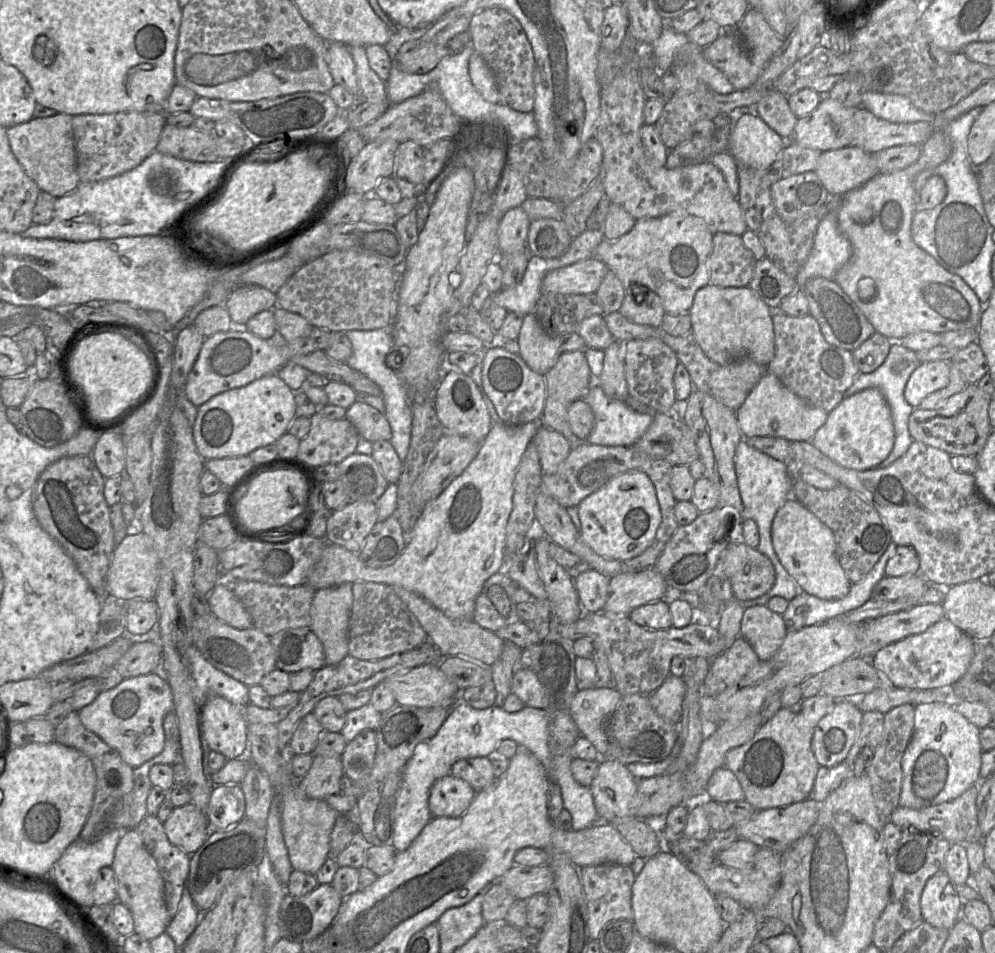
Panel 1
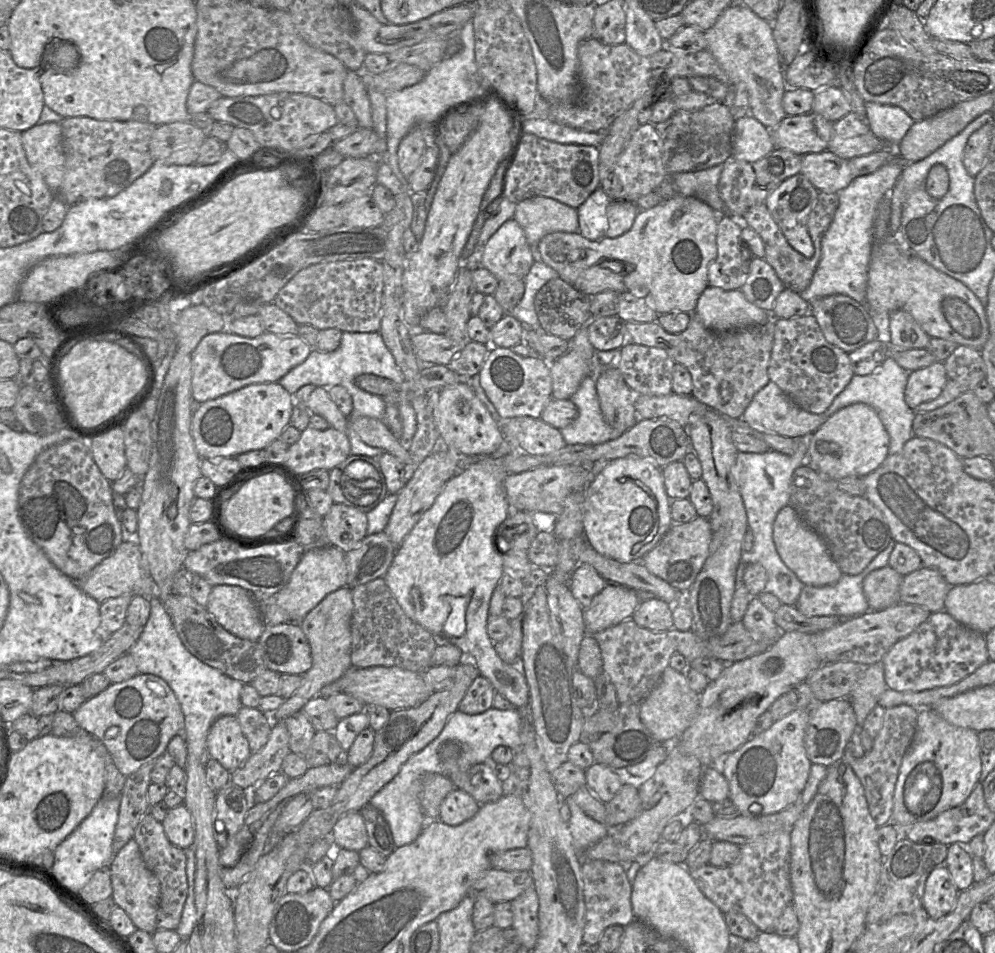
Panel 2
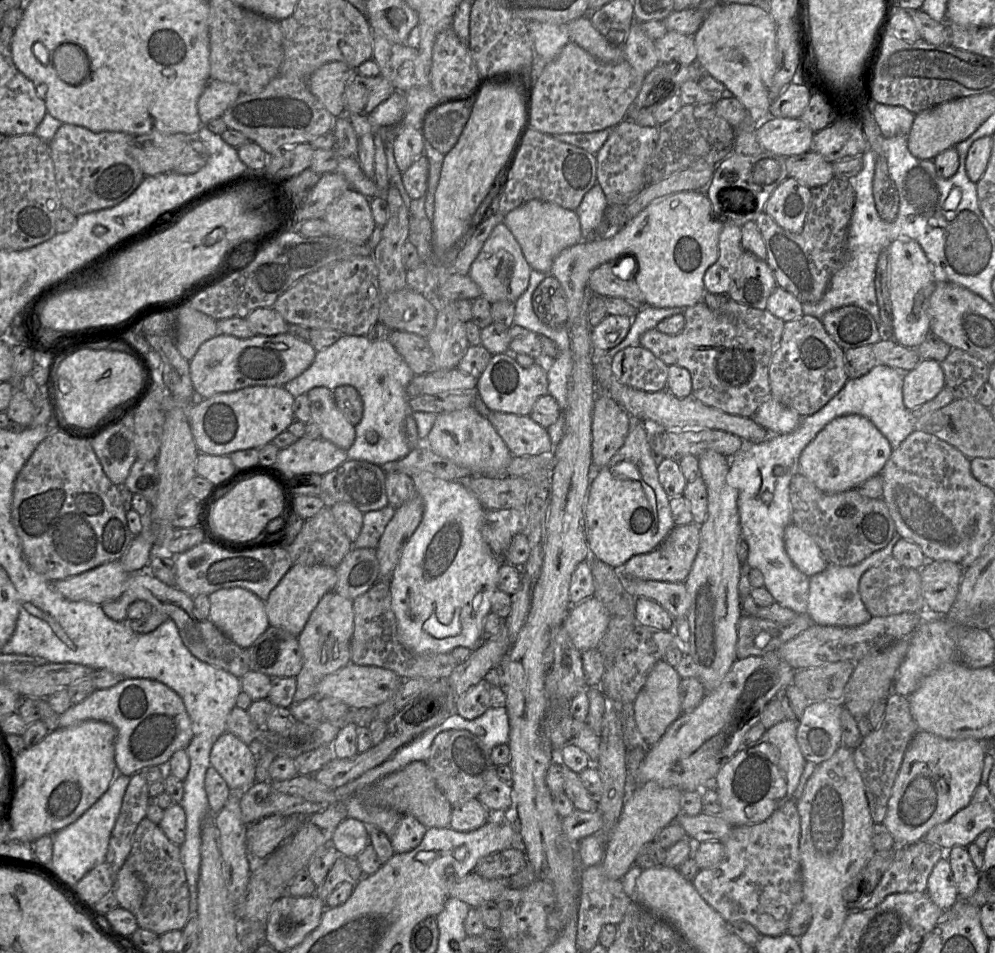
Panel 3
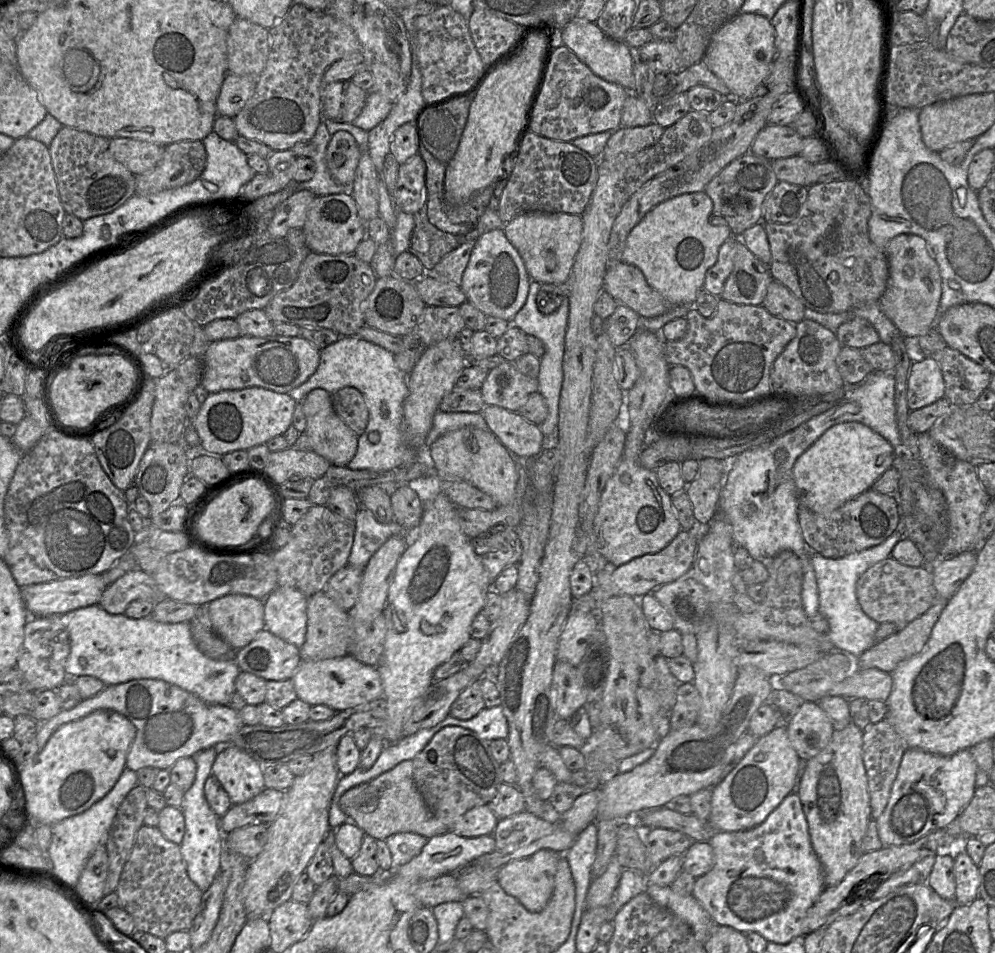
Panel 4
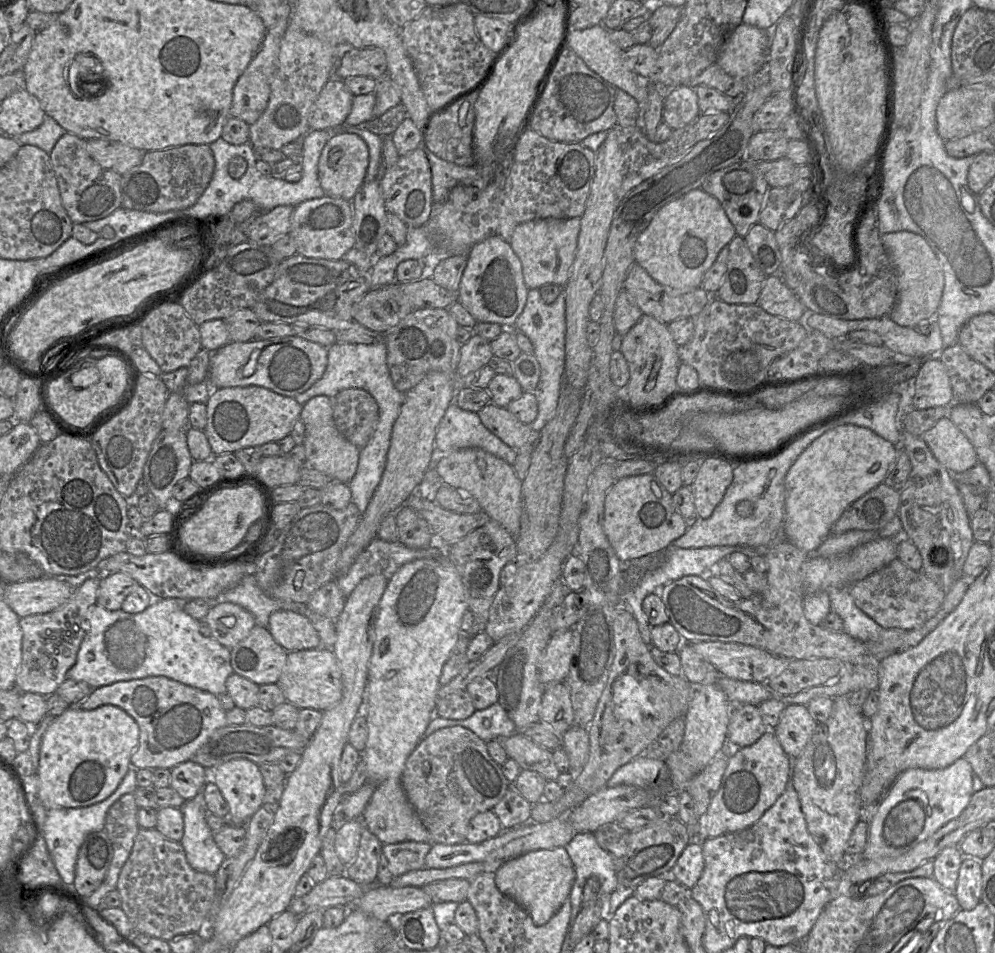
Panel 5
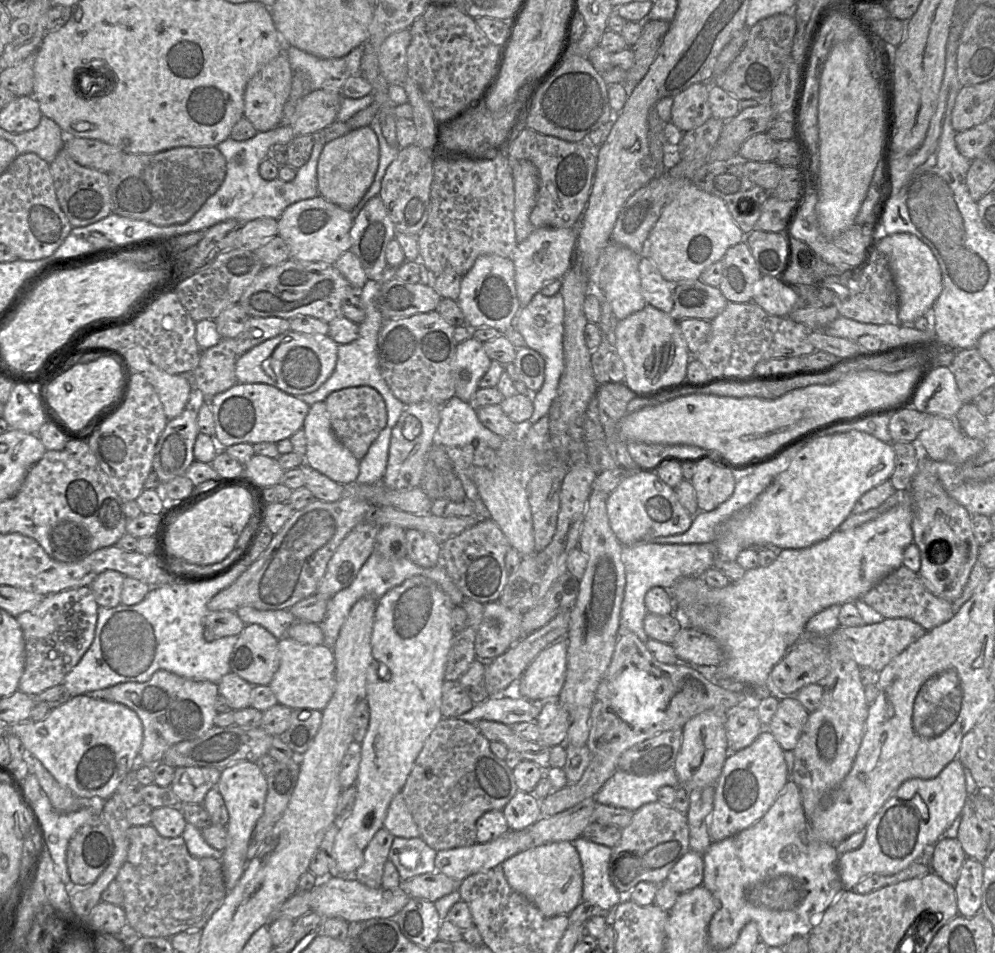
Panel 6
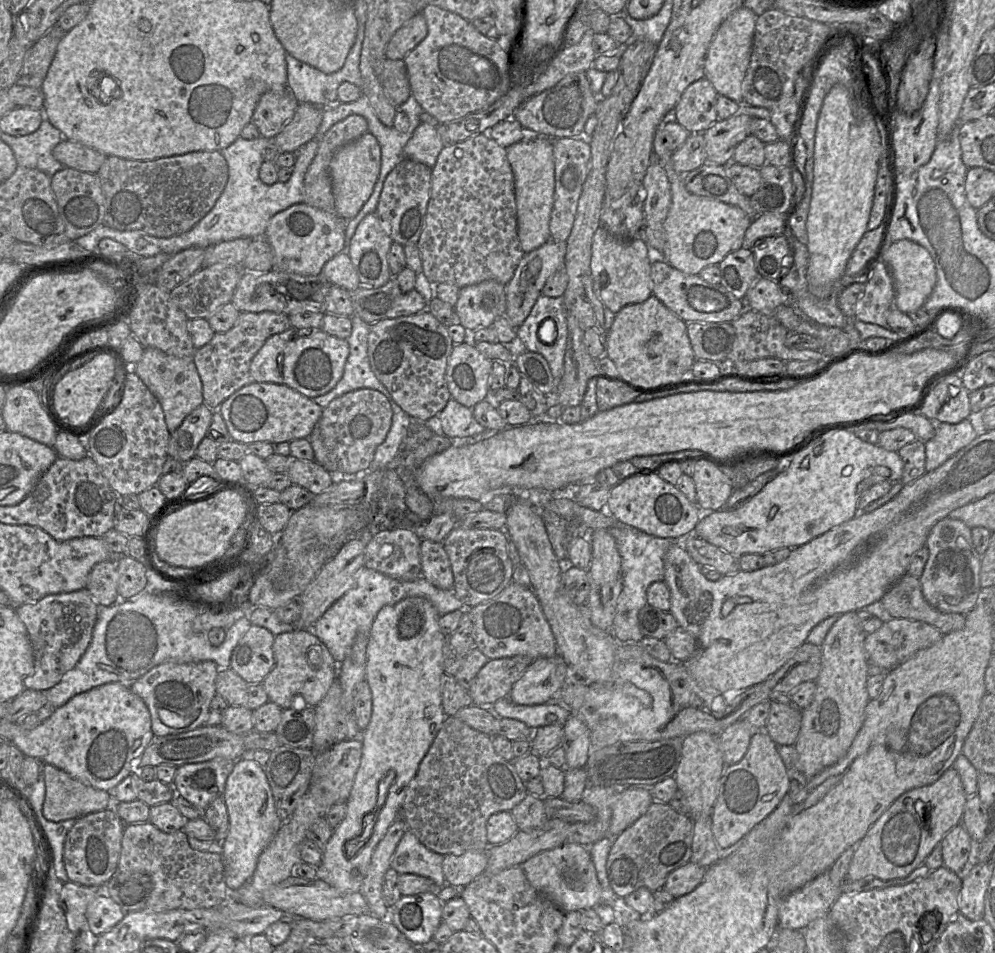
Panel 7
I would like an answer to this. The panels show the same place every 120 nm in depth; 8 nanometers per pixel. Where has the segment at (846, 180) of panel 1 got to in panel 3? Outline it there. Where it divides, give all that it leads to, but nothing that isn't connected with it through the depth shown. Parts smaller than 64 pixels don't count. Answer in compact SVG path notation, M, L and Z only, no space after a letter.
M811 150L786 157L785 164L788 176L809 188L824 185L835 177L832 163Z

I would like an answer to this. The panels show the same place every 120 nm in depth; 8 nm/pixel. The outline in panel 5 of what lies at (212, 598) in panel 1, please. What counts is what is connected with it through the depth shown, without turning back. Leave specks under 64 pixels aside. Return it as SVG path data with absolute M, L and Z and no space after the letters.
M217 602L201 621L209 625L212 637L229 649L245 639L256 625L249 611L231 602Z

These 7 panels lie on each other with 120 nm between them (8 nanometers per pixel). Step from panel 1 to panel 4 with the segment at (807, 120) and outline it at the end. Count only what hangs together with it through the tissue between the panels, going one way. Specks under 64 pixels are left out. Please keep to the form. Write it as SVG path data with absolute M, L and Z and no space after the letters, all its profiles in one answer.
M767 124L750 147L750 152L769 160L799 155L802 138L790 125Z

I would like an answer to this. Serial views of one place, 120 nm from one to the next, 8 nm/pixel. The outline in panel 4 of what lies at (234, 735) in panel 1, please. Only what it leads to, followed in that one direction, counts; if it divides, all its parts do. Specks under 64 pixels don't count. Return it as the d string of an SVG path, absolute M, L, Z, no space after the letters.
M227 745L217 754L212 775L220 782L233 805L251 800L266 788L263 766L232 745Z

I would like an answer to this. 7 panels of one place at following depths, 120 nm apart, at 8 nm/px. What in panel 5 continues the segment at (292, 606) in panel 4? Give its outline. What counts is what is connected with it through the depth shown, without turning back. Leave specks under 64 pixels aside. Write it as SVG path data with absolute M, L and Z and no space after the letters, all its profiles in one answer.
M277 610L270 615L267 628L288 653L321 647L318 632L310 620L300 613Z

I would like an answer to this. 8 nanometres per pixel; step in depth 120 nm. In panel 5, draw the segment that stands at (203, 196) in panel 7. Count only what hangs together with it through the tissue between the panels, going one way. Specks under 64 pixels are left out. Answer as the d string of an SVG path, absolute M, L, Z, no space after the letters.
M207 144L145 152L138 166L121 175L121 206L155 213L189 208L207 188L214 167L214 156Z

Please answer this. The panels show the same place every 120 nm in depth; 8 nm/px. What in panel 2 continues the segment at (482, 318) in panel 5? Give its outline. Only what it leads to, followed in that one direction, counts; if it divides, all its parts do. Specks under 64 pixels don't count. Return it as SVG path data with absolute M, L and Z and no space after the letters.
M511 218L504 222L480 249L476 256L476 263L490 271L498 281L501 281L509 277L524 279L536 259L538 258L535 249L528 244L518 222Z

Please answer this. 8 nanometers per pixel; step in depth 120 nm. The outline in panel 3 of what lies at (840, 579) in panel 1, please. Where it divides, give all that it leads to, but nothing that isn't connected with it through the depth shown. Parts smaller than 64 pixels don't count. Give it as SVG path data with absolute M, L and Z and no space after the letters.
M789 523L784 529L784 547L793 564L808 577L825 569L828 562L818 545L801 528Z

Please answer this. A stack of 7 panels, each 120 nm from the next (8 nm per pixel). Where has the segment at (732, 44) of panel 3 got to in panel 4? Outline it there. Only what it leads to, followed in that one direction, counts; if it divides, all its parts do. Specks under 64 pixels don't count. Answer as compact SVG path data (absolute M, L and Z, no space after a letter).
M739 12L732 19L724 23L711 37L705 55L702 59L702 62L711 70L718 78L720 78L724 84L728 87L731 93L736 94L740 100L749 99L756 89L761 85L761 83L768 77L770 74L772 63L776 57L776 47L775 47L775 34L774 29L771 24L771 20L757 13L741 13Z

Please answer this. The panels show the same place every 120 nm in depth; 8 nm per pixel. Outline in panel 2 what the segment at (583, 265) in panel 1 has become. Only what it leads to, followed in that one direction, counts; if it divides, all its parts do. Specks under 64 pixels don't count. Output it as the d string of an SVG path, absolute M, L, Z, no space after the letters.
M600 262L583 270L573 285L587 296L604 291L614 291L620 294L626 291L623 276L618 273L622 269L621 262Z

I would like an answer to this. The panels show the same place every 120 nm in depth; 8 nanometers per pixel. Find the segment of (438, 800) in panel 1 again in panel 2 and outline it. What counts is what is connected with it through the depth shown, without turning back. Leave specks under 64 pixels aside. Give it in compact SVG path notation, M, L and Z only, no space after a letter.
M455 788L440 805L440 820L450 826L457 826L475 816L479 808L480 804L471 795Z

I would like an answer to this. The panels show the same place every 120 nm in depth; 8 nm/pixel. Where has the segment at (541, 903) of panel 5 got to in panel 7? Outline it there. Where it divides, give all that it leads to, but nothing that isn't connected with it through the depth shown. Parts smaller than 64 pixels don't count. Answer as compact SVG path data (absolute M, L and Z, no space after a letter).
M566 842L529 858L520 867L529 883L563 912L581 911L604 905L603 890L597 879L588 847Z

